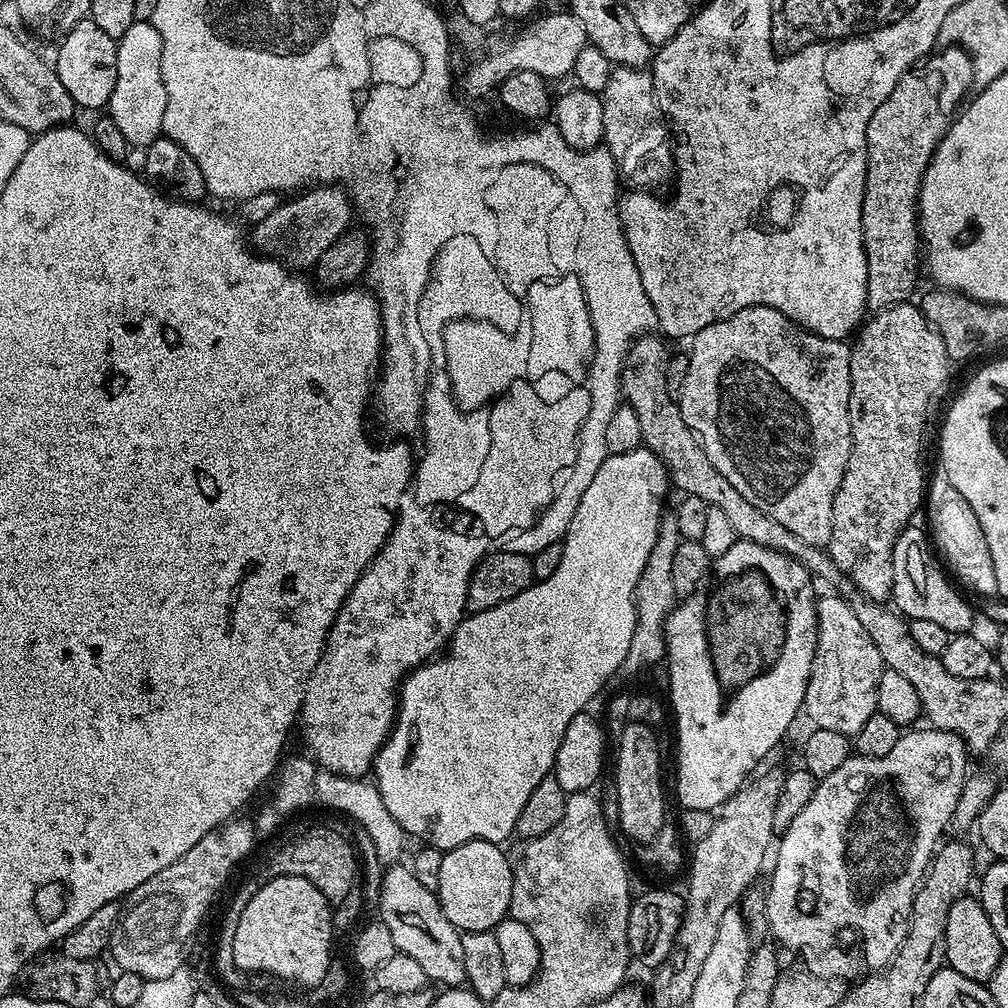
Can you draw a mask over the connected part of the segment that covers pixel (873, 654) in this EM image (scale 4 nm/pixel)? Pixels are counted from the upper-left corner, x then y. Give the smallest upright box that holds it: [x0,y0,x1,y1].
[803,595,885,737]

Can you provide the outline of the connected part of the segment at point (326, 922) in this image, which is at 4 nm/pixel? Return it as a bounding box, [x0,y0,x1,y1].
[234,875,333,989]

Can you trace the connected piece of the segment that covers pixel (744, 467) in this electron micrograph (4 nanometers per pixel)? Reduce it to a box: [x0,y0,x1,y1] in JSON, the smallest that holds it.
[679,304,852,546]

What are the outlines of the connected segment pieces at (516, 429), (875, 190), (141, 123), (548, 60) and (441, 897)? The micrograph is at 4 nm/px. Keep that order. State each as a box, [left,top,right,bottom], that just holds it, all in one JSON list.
[[462,384,590,532],[862,51,964,310],[106,20,166,148],[459,11,587,100],[434,840,512,933]]

